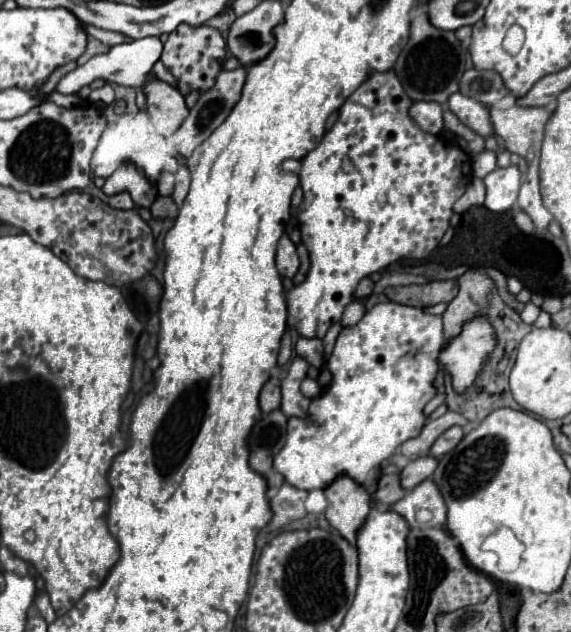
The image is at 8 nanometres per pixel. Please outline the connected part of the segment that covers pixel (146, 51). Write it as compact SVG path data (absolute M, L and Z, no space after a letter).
M145 36L145 38L139 38L135 42L125 42L125 44L111 46L109 52L99 54L99 56L93 56L83 66L77 66L73 72L67 72L59 80L59 84L55 86L55 92L61 92L61 94L77 94L83 86L89 86L93 80L101 78L101 80L111 82L111 84L131 86L137 95L137 106L139 109L143 109L146 104L143 87L147 84L149 76L151 76L151 70L153 70L155 62L161 58L161 52L163 52L163 42L159 40L159 36Z

